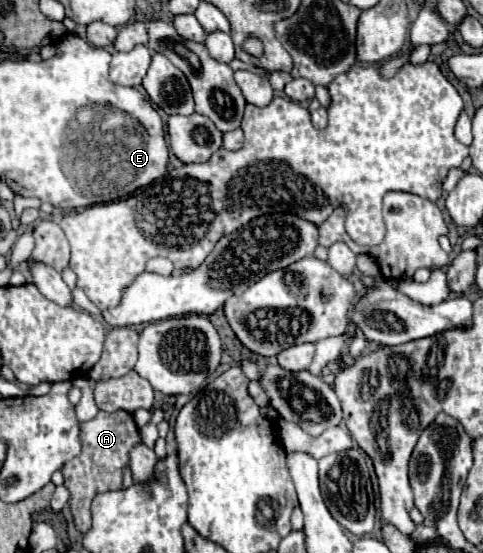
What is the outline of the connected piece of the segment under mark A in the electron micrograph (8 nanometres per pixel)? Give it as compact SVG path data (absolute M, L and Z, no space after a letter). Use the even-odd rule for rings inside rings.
M99 412L93 420L81 422L81 444L83 450L77 458L69 460L61 472L65 476L65 486L71 492L71 514L75 520L75 528L85 536L91 530L91 500L99 492L107 490L121 490L123 482L123 468L129 466L129 452L141 444L139 428L129 412Z

